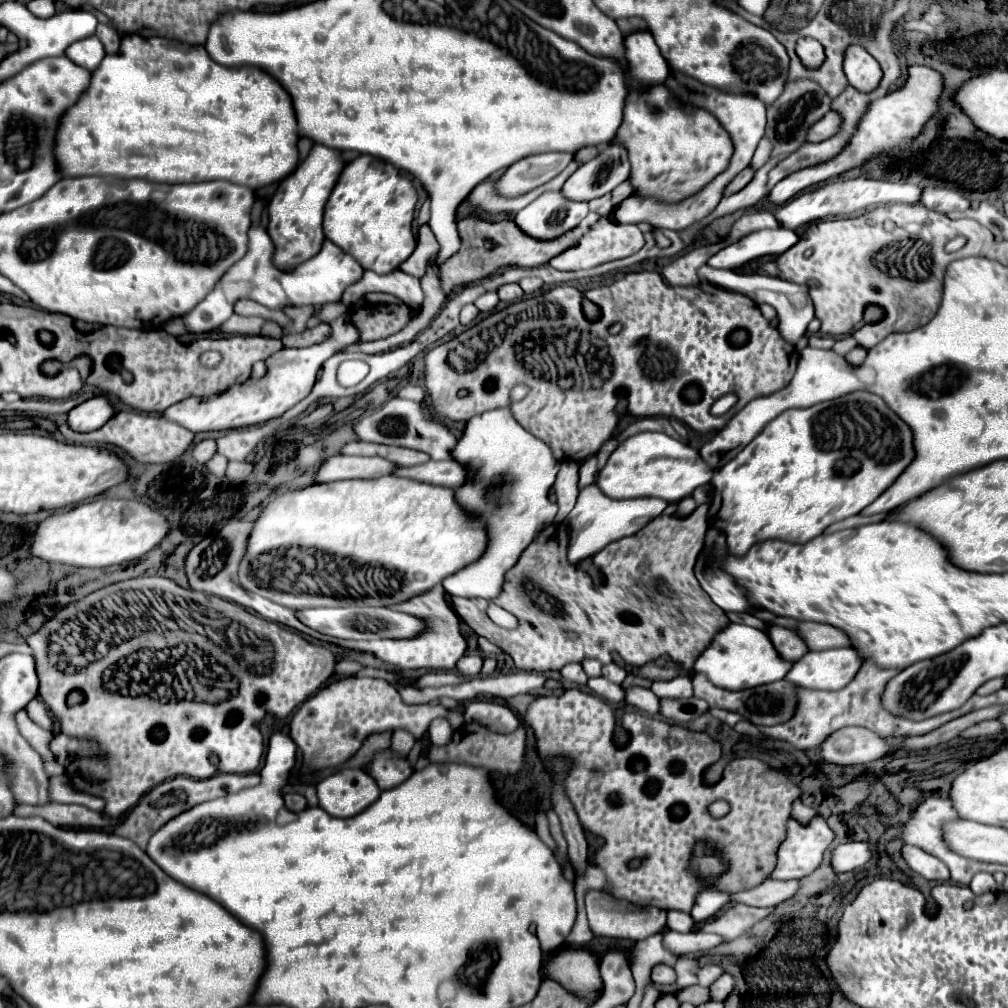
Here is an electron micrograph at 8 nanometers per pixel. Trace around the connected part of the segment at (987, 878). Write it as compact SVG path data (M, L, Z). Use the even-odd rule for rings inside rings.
M978 872L972 882L970 882L972 892L976 892L976 896L984 894L984 892L994 892L996 890L996 880L990 872Z

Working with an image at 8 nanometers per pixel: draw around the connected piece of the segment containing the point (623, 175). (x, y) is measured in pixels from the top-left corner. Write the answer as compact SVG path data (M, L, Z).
M612 140L610 148L600 152L594 160L582 164L562 186L562 194L568 200L590 202L594 198L612 192L618 184L628 180L630 164L626 150Z

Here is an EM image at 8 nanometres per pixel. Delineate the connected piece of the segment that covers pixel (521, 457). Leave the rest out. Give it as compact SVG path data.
M496 408L472 416L452 454L474 472L474 476L456 490L456 500L474 516L484 516L490 544L476 564L444 578L442 586L450 596L492 600L502 590L504 574L518 562L520 554L542 528L550 526L556 518L558 504L550 502L548 492L556 480L560 462L552 456L546 442L526 432L514 420L510 408Z

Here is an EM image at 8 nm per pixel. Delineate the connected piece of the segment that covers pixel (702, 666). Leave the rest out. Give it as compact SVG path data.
M728 624L722 632L718 632L712 640L712 644L702 652L702 656L694 664L694 672L704 672L712 684L728 690L742 690L742 688L754 688L762 684L770 684L776 680L782 680L794 662L784 660L770 636L758 628L750 628L744 624Z

